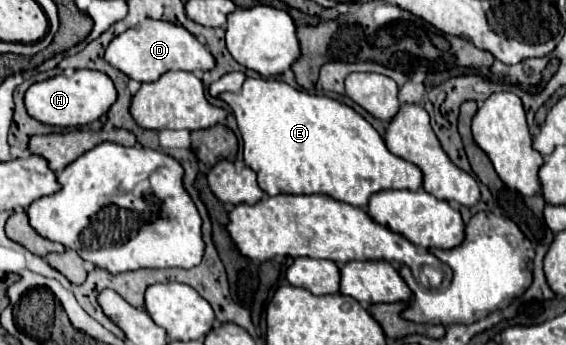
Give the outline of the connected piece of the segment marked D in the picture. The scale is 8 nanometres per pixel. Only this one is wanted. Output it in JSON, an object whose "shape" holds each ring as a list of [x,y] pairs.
{"shape":[[[145,19],[137,23],[135,27],[127,29],[125,33],[117,35],[105,51],[105,61],[111,67],[125,73],[127,77],[141,83],[157,81],[167,71],[203,73],[215,67],[213,55],[185,27],[169,23],[169,21],[153,21],[153,19]]]}

